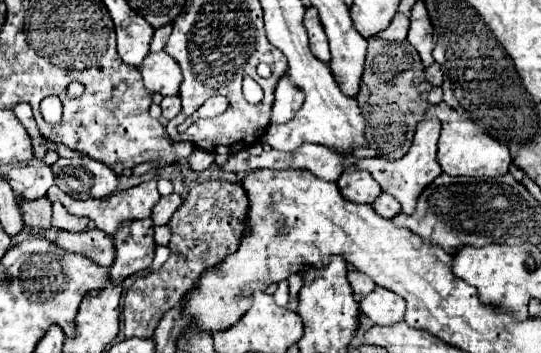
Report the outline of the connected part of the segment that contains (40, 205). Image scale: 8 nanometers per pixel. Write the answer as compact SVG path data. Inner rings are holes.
M47 198L39 200L17 200L21 218L27 226L39 226L39 228L53 228L51 226L51 202Z

